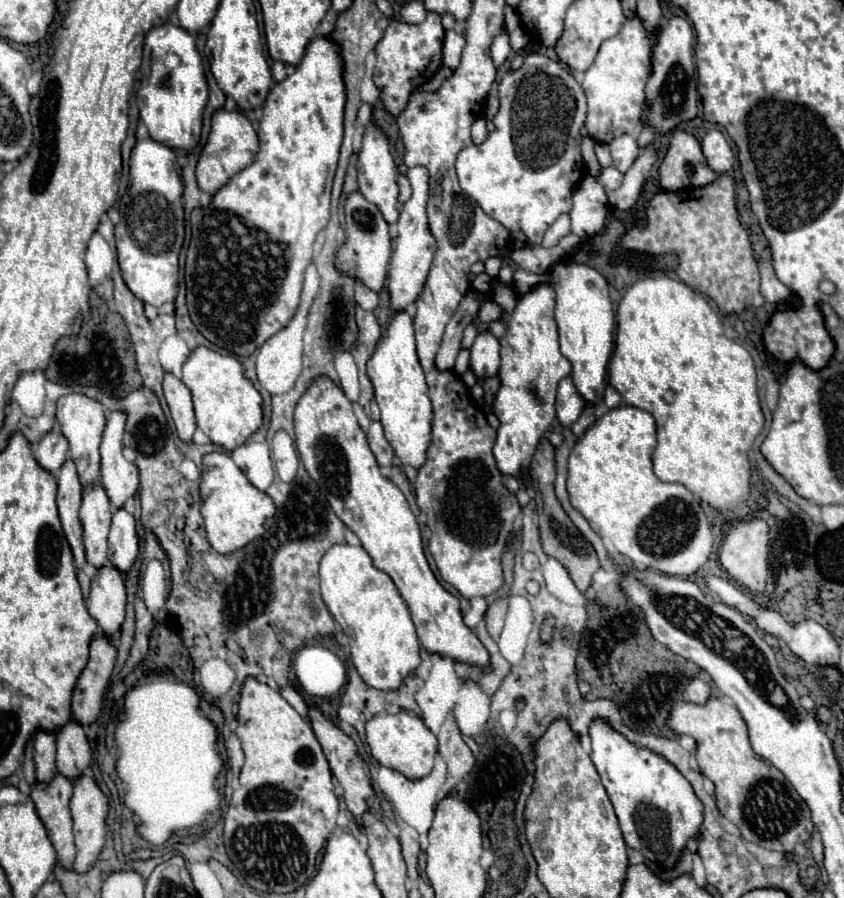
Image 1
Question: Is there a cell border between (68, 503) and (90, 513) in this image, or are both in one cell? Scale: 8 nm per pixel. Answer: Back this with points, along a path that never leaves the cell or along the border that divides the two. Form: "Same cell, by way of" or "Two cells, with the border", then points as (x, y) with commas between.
Two cells, with the border (84, 487), (84, 490), (82, 491), (82, 500), (79, 516), (81, 519), (81, 524), (84, 528), (83, 540), (86, 552), (86, 562)

